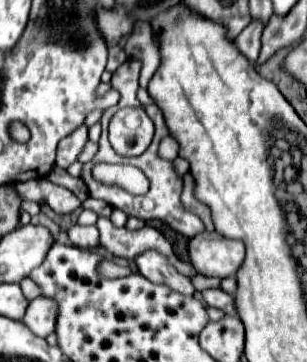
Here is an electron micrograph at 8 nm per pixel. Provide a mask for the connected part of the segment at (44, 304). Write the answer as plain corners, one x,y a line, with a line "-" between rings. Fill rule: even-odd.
37,297
29,303
27,313
21,319
35,335
47,337
55,329
55,305
45,297

